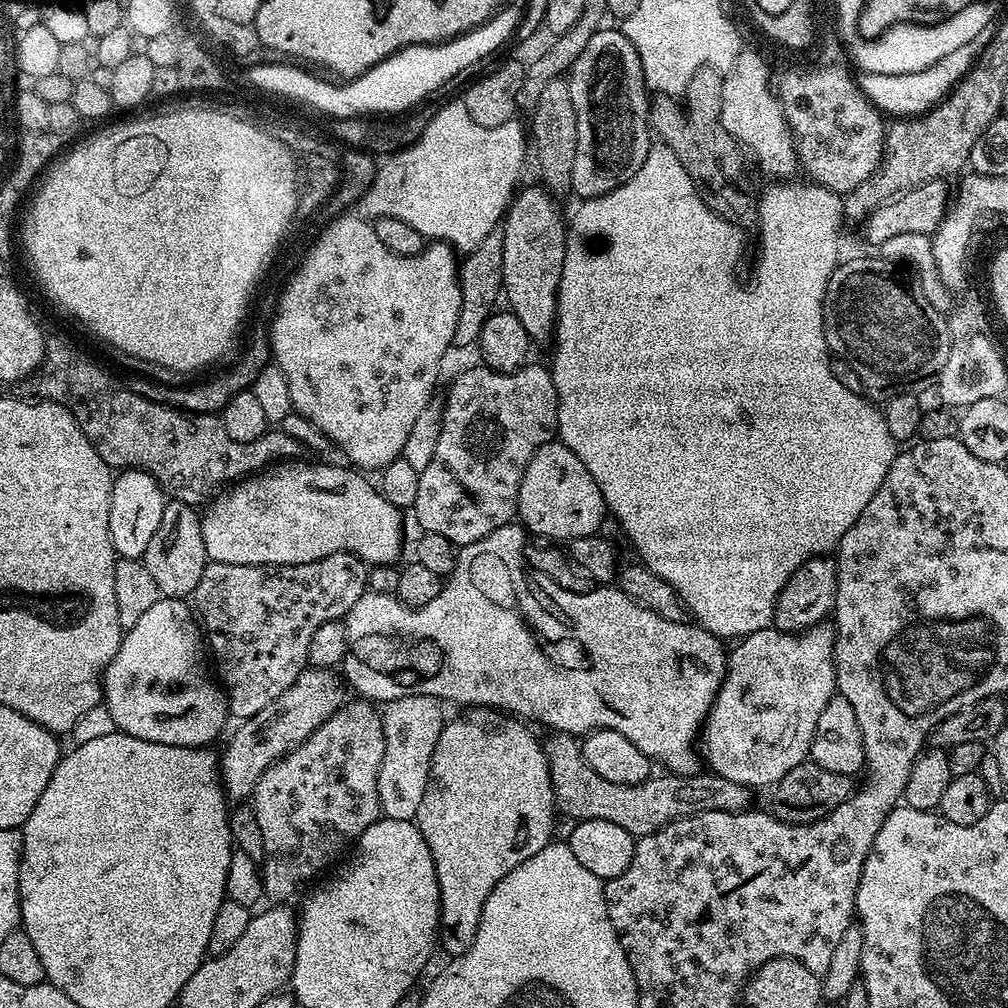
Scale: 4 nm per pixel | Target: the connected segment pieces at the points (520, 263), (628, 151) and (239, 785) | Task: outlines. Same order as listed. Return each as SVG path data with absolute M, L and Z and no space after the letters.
M523 188L513 195L502 221L502 296L506 304L508 300L507 307L518 318L518 322L526 326L526 334L531 340L551 341L556 326L556 295L566 258L566 220L560 217L560 208L547 188Z
M601 27L600 31L595 32L590 38L590 42L586 42L586 50L578 54L566 76L570 99L577 115L577 153L574 159L571 191L580 195L581 201L610 194L610 190L630 182L630 178L638 174L642 162L646 162L646 154L654 143L654 136L650 131L650 115L648 116L650 92L644 83L638 50L634 50L630 38L626 38L619 27L608 27Z
M307 667L295 680L289 690L284 690L279 698L243 721L232 736L223 756L220 758L221 780L225 795L231 800L242 802L255 793L256 784L270 765L276 763L286 753L295 749L314 730L331 718L346 700L343 679L335 669L315 669Z

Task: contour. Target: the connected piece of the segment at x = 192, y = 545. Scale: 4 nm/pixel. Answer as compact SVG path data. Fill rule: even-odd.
M169 499L162 510L162 522L146 546L143 562L154 578L161 597L188 598L202 578L202 570L210 562L206 554L206 542L202 542L201 513L181 500Z

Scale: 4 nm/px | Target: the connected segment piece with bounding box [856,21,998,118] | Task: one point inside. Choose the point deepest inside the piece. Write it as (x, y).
(899, 95)

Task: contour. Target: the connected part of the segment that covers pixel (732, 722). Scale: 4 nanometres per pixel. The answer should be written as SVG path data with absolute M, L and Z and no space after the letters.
M828 622L814 624L799 634L780 632L769 626L743 637L737 643L740 645L727 653L728 669L724 672L724 681L708 712L708 719L702 725L702 756L715 775L744 784L749 790L767 789L775 786L782 774L790 774L794 766L809 759L814 726L818 726L826 702L837 695L835 641L835 627Z

